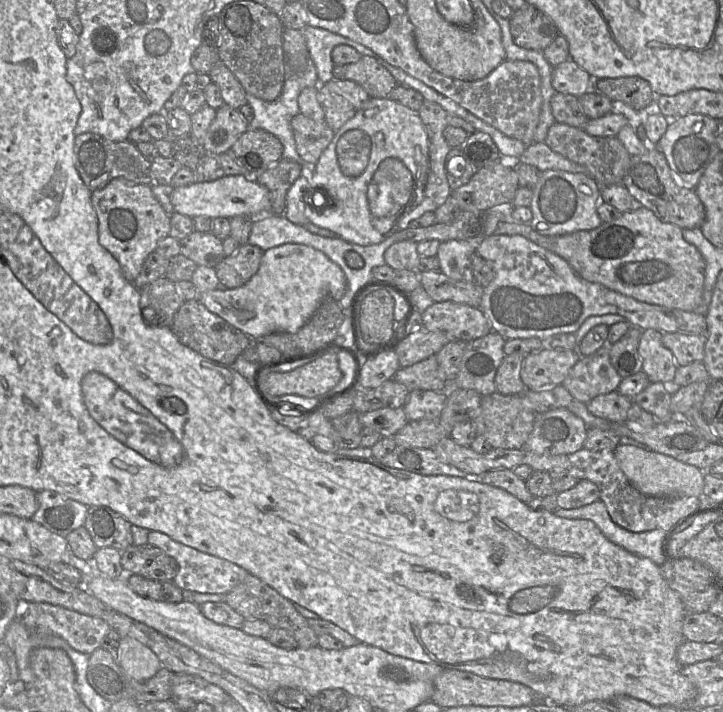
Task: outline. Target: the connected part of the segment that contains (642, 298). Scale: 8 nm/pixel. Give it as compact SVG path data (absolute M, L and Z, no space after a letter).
M641 206L593 230L559 236L542 236L529 224L509 218L501 221L496 234L522 235L563 258L582 279L632 297L640 302L694 312L702 302L705 260L698 249L685 241L682 229L659 220Z

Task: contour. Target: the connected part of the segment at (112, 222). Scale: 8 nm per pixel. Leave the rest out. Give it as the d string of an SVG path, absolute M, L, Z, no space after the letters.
M123 178L114 179L104 188L91 192L91 203L98 220L99 244L117 260L123 277L133 283L148 255L155 251L159 241L169 236L170 215L153 195L151 185Z

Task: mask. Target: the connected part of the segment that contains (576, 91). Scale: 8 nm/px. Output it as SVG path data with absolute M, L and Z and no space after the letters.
M572 59L553 68L551 83L557 92L580 97L594 90L594 79Z

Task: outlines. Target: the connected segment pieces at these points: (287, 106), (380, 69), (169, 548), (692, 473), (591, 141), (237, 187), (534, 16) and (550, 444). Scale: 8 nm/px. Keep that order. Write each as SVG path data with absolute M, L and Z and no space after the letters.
M309 57L307 68L302 73L286 74L282 93L276 100L267 102L250 93L246 93L247 103L252 107L254 112L254 118L248 124L248 129L263 129L272 133L283 145L283 159L292 160L301 165L305 165L296 150L296 144L291 129L291 120L295 115L300 113L298 96L301 91L307 87L318 88L319 84L316 67L311 57Z
M361 56L355 63L335 65L332 75L333 80L356 82L370 98L388 98L390 91L398 85L387 68L370 56Z
M150 531L148 544L160 548L176 561L178 572L172 582L184 591L225 595L248 575L248 572L242 567L179 543L162 532Z
M619 444L615 458L631 485L644 495L652 497L700 497L704 487L705 471L651 449Z
M555 122L550 126L544 143L554 152L584 166L587 174L600 187L621 184L631 155L616 137L599 137L587 134L583 129Z
M226 176L211 182L194 182L188 186L174 188L171 193L174 212L181 215L207 217L210 219L224 217L231 219L239 215L257 218L270 214L270 194L266 187L255 179L246 176Z
M527 3L513 12L509 25L514 43L529 50L543 51L559 35L553 20Z
M567 408L536 414L524 449L539 455L572 454L583 448L588 427Z

